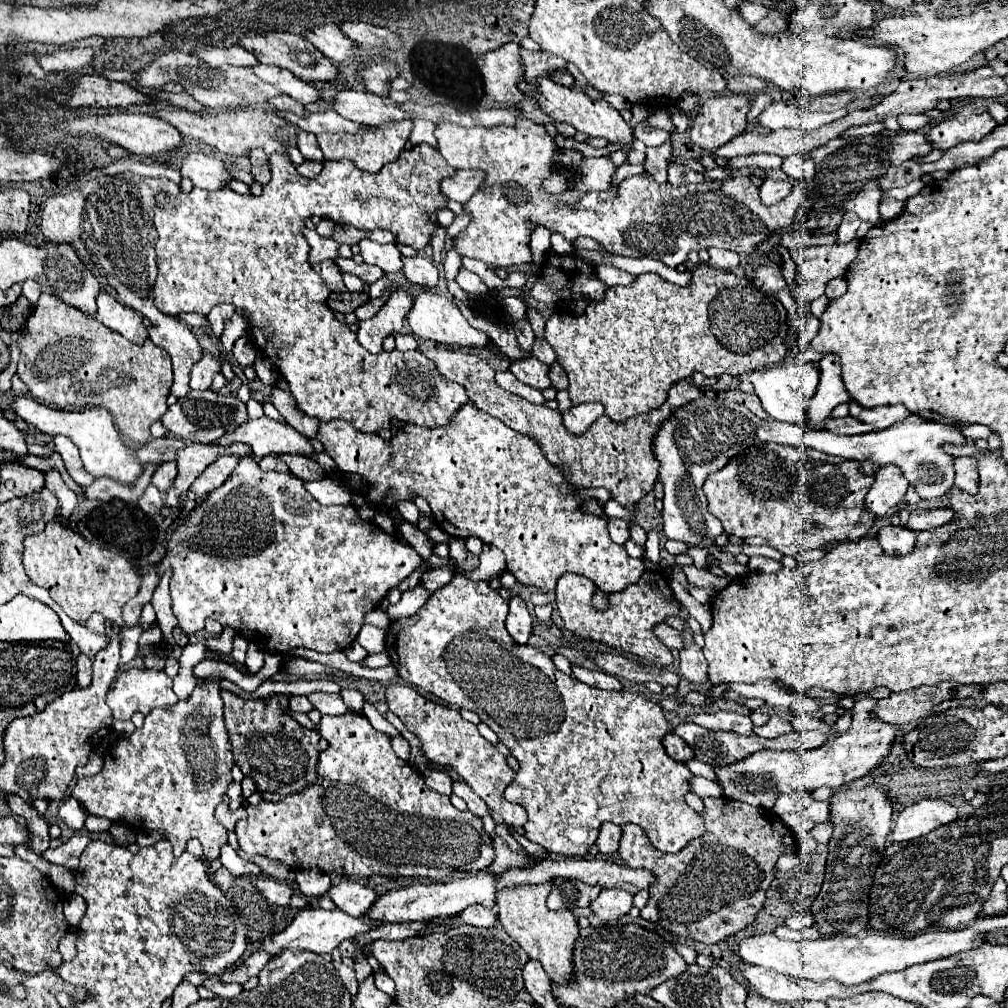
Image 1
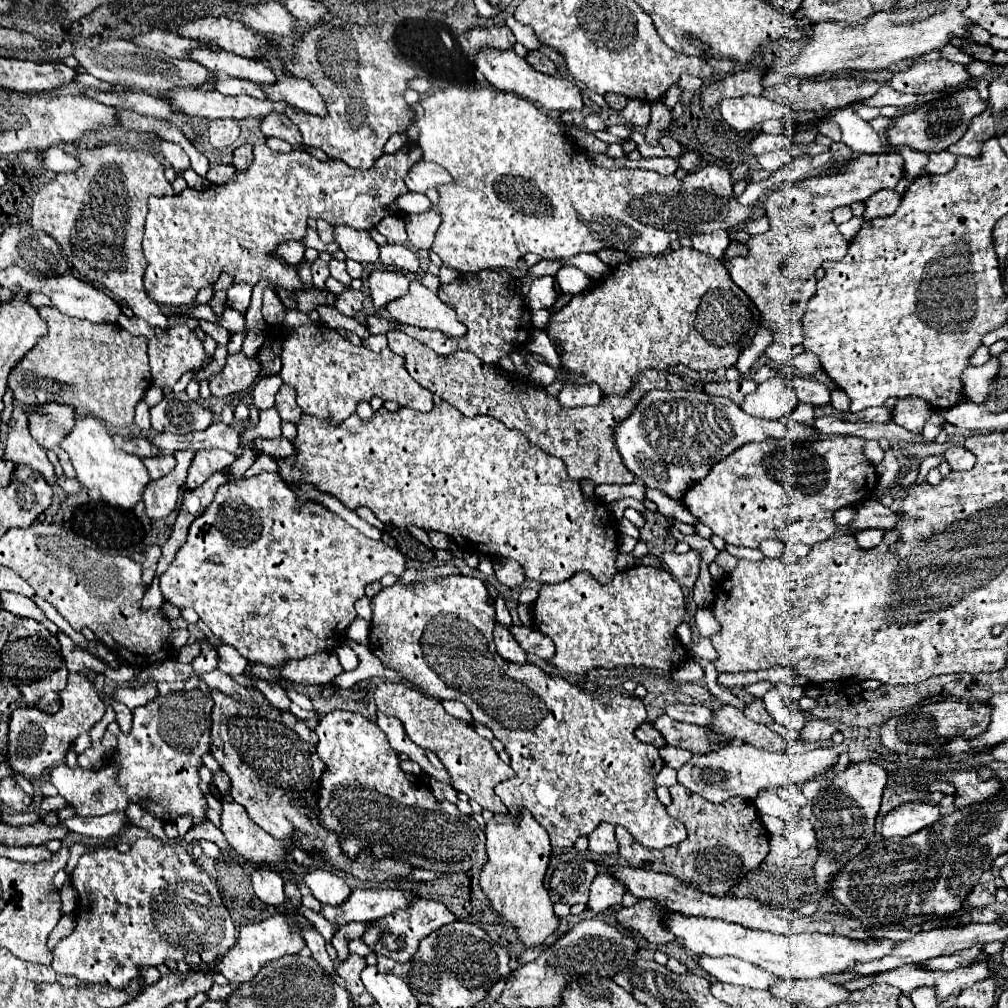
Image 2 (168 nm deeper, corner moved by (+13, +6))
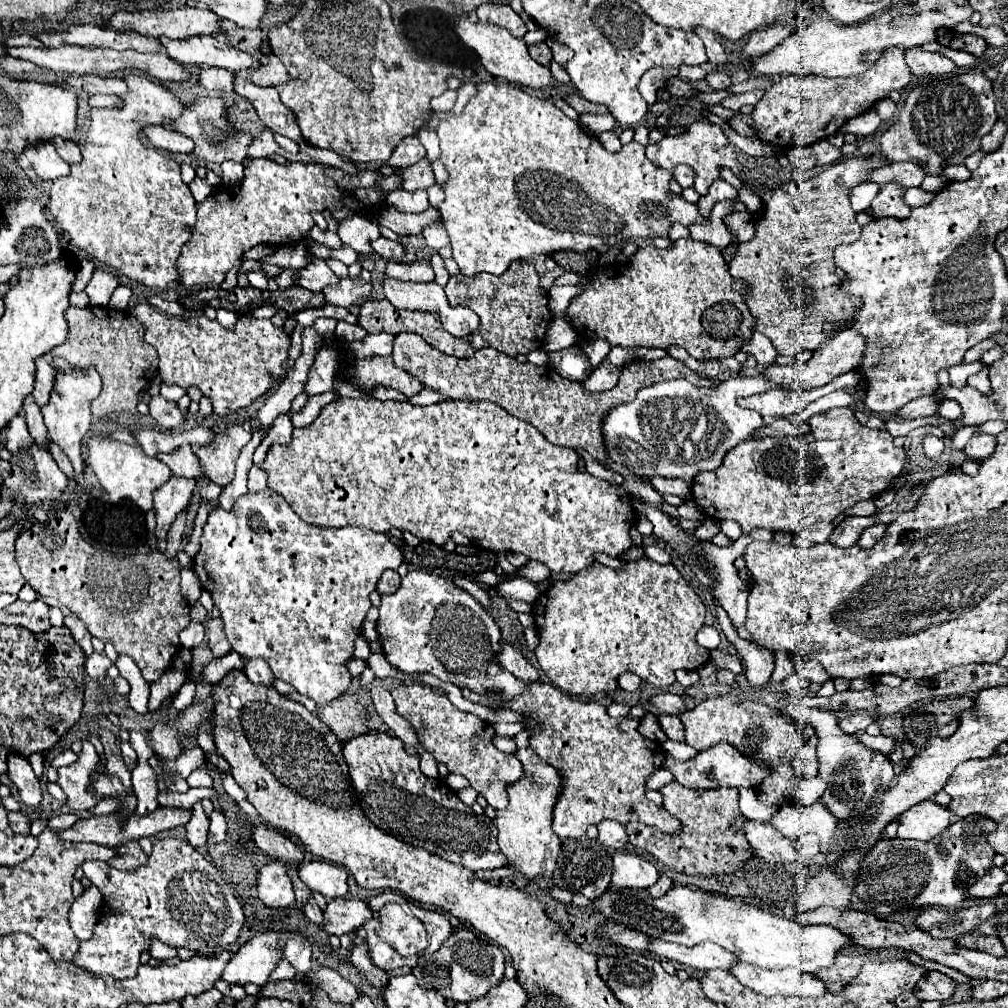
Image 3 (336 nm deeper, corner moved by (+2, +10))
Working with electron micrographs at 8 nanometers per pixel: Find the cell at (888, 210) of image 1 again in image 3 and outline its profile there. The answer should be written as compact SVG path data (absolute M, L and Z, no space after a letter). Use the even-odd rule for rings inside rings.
M917 187L917 189L907 189L905 195L903 195L903 201L909 207L919 207L919 205L931 201L931 197L933 197L933 193L927 193L927 191L923 191L923 189Z

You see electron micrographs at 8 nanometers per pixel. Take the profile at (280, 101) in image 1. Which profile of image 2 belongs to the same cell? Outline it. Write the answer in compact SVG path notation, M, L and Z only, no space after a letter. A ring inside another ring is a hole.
M220 77L214 81L214 89L222 95L248 95L248 97L258 97L264 99L262 89L256 83L244 81L244 79L230 79L230 77Z

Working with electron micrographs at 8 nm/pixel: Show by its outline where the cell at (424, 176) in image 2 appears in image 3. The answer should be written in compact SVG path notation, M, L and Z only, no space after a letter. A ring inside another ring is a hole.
M421 159L419 163L405 167L397 173L403 177L403 189L407 189L407 191L429 189L431 185L435 185L435 173L433 173L429 159Z

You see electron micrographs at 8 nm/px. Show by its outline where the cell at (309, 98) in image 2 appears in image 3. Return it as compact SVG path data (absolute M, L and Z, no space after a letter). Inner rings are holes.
M263 47L263 53L265 53L265 57L261 59L263 65L259 69L251 69L249 79L259 87L269 87L269 85L277 87L291 81L291 75L287 73L285 65L271 53L271 49Z

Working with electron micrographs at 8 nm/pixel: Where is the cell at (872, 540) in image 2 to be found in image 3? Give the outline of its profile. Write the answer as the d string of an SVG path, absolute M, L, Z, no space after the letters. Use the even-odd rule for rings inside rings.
M877 523L877 525L873 525L873 527L867 527L867 529L863 531L863 535L859 537L857 545L869 549L871 545L875 545L875 543L885 535L885 531L887 531L887 525L883 525L883 523Z

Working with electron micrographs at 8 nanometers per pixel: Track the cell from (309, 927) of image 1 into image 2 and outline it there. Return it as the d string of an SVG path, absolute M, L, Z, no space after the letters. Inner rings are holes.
M282 913L272 915L270 919L264 919L260 923L252 923L240 929L236 945L218 961L218 971L232 983L240 985L244 981L250 981L266 963L280 959L284 955L294 955L304 947L304 937L302 937L302 921L304 917L298 915L298 931L292 931L286 923L286 917Z

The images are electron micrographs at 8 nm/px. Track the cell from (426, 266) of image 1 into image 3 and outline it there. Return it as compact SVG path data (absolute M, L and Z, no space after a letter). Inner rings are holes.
M379 237L375 243L373 243L373 249L387 261L395 259L395 261L401 261L405 257L405 247L397 241L389 241L385 237Z

